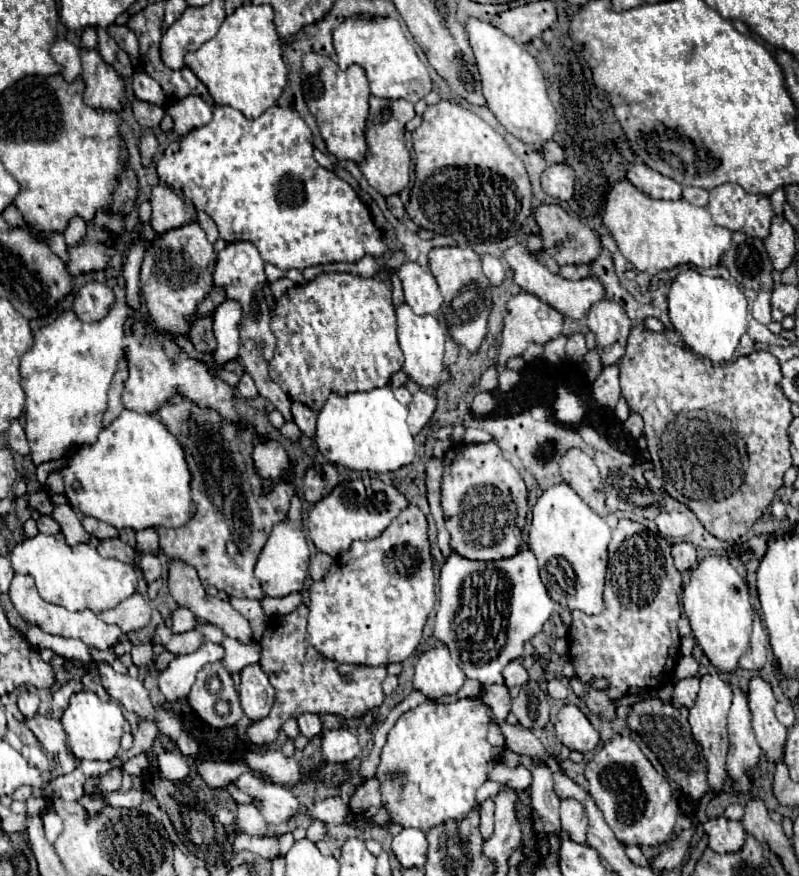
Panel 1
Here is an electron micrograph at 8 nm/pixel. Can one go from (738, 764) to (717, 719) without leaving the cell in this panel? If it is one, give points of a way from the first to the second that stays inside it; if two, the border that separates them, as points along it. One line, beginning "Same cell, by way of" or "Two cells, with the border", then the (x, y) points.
Two cells, with the border (728, 780), (728, 774), (726, 769), (726, 757), (729, 749), (728, 713), (731, 709), (733, 701), (732, 687)

